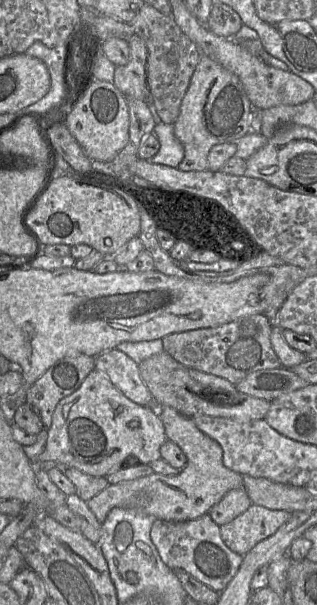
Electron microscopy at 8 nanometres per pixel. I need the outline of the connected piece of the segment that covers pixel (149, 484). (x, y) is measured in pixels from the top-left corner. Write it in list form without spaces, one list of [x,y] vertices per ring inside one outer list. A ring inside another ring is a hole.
[[[156,405],[156,410],[164,424],[167,439],[176,443],[185,453],[186,465],[175,475],[154,472],[106,486],[86,501],[100,523],[104,522],[114,507],[136,509],[167,521],[193,520],[207,514],[230,490],[243,487],[243,476],[223,464],[220,444],[199,430],[191,417],[167,405]]]

